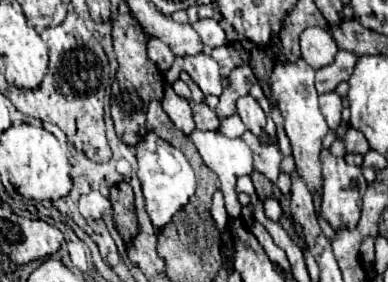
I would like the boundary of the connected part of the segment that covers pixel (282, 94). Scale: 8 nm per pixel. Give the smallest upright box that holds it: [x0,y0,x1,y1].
[270,58,330,192]

